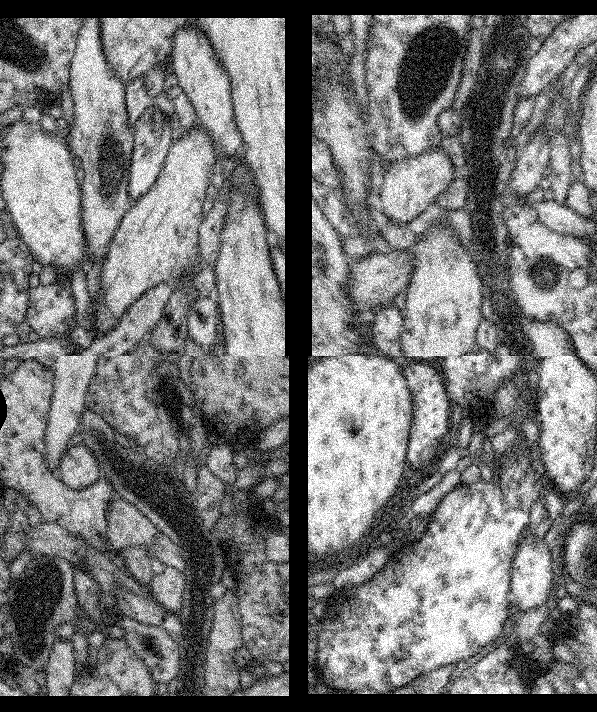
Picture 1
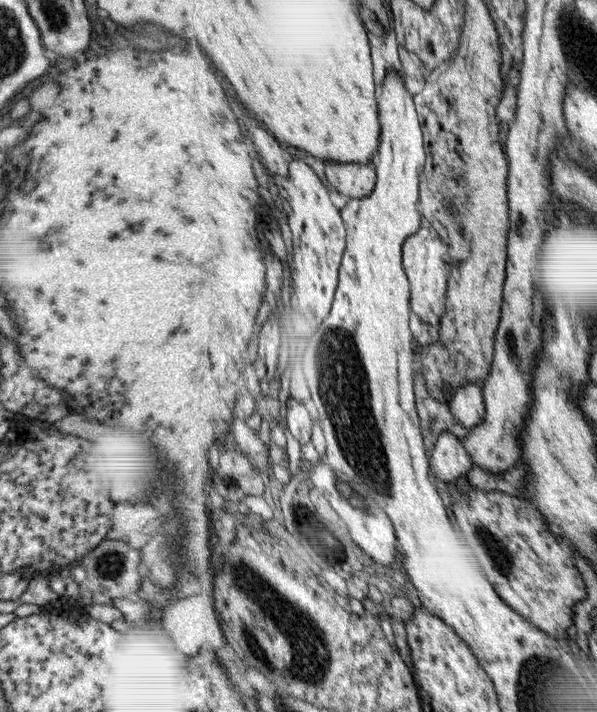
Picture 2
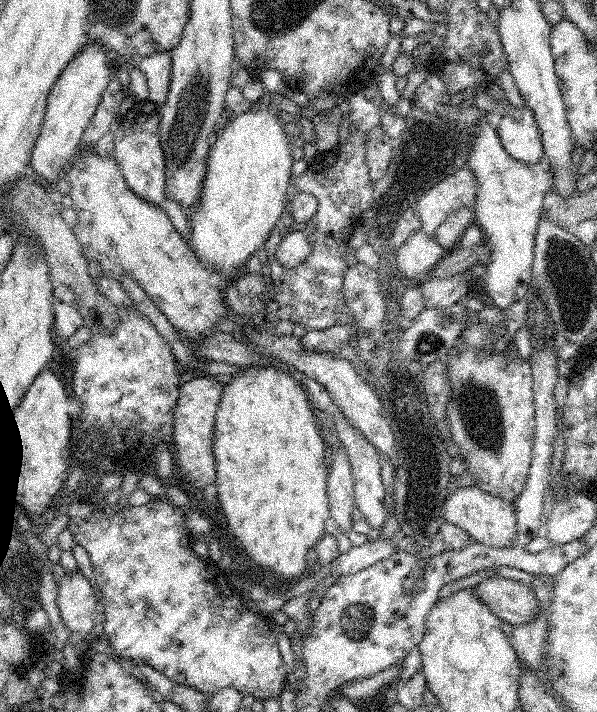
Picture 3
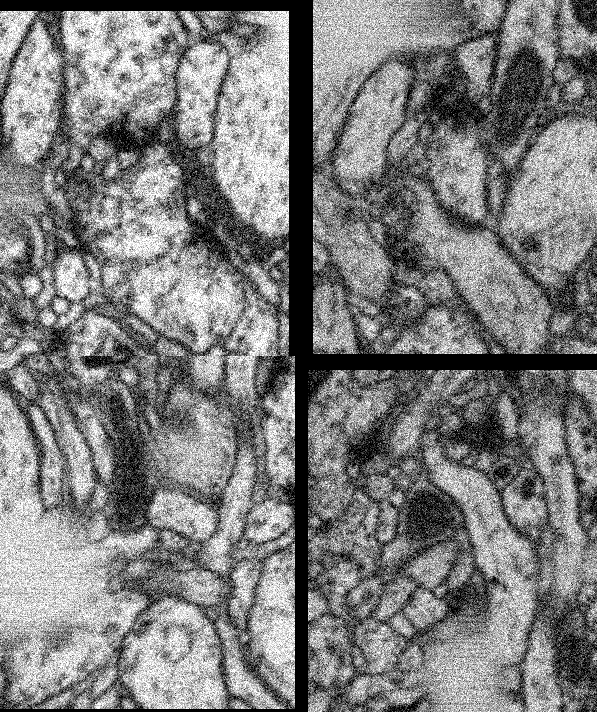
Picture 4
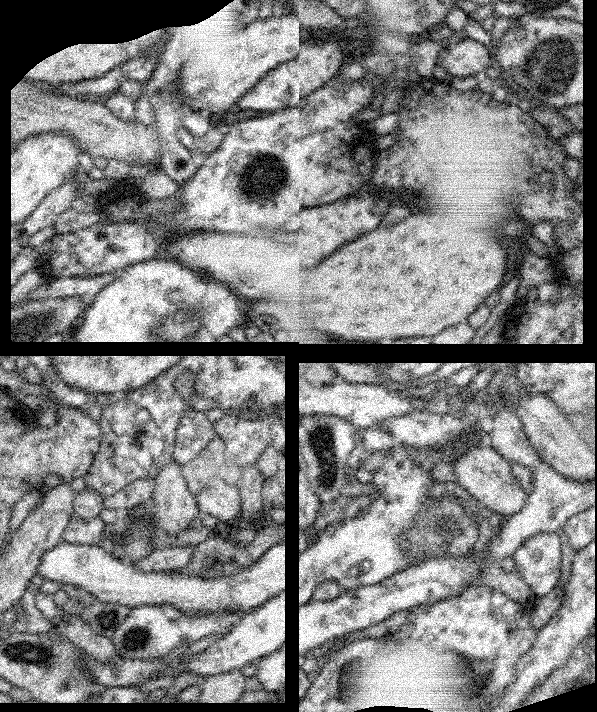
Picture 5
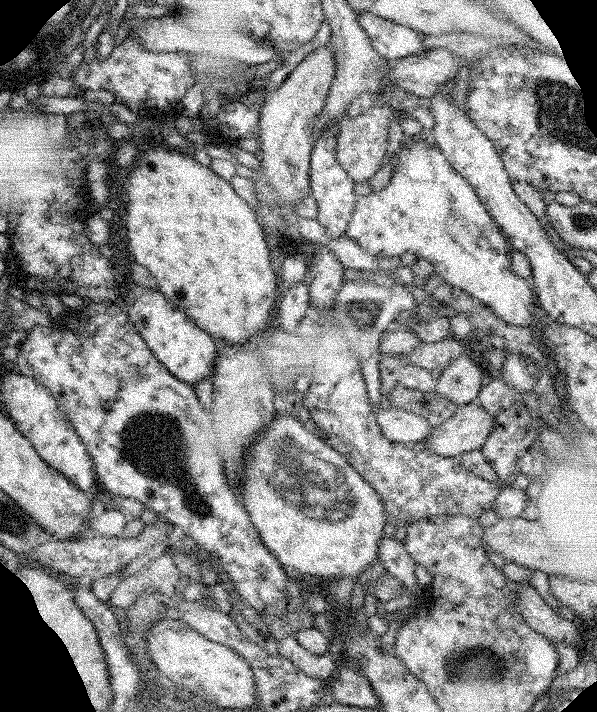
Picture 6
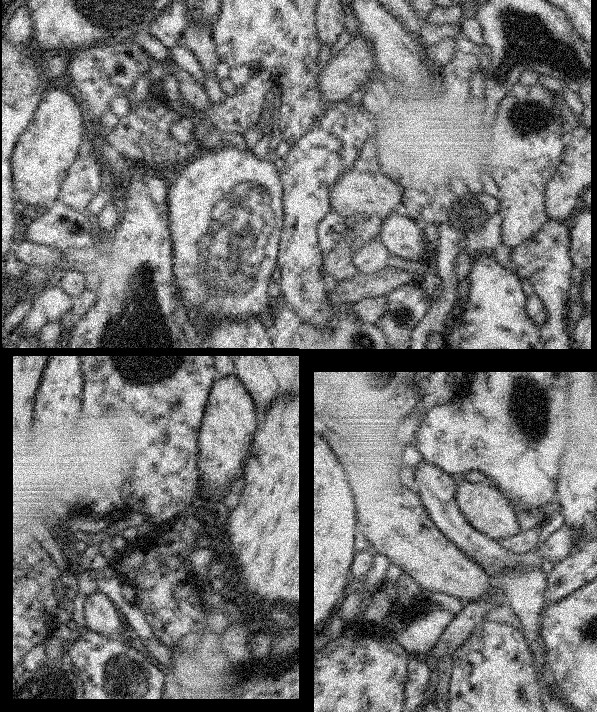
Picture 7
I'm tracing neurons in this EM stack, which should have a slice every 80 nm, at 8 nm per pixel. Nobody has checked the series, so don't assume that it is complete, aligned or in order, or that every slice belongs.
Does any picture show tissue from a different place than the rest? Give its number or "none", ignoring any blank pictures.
2

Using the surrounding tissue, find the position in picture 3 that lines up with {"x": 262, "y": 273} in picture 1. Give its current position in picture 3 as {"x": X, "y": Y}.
{"x": 7, "y": 273}

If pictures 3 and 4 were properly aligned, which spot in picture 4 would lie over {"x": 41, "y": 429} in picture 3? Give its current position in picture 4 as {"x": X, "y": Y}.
{"x": 31, "y": 83}

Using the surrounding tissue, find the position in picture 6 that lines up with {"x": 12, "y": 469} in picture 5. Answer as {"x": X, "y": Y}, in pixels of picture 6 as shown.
{"x": 486, "y": 588}

